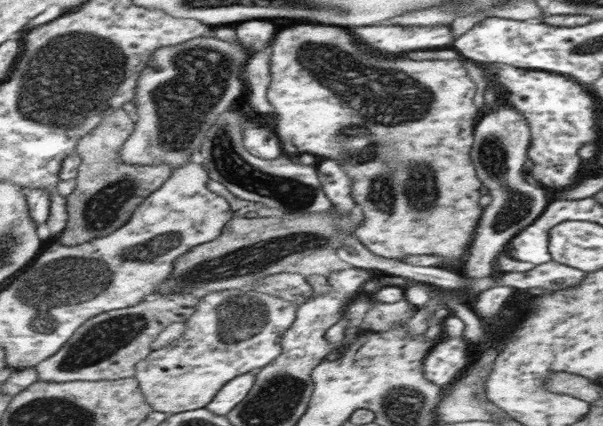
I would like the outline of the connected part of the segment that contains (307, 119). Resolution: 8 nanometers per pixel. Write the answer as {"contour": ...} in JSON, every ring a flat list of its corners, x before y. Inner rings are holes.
{"contour":[[297,25,297,27,289,27,289,29,283,29,279,31,277,35,274,35,274,38,269,43,270,44,270,74,271,74,271,83,267,89,267,98,269,98,269,103,273,105,275,113,277,113,277,125,275,125,275,134,280,139,280,145,282,146,282,153,287,157,291,158,294,155,301,154,311,154,319,157,319,159,329,158,334,160,338,165,343,167,343,170,349,175,349,178,352,180,352,197,357,205,357,210,363,214,363,221,358,226,354,235,357,236,357,239,375,255,381,257,389,257,389,255,401,255,402,251,407,251,407,254,410,255,423,255,423,254,433,254,441,255,445,257,445,265,451,265,455,261,459,261,463,257,463,253,467,251,467,245,471,243,471,237,473,237,473,229,477,226,479,219,482,219,481,205,481,181,475,173,475,167,473,167,473,161,469,157,469,151,471,151,471,145,473,145,473,129,475,129,475,123,477,123,477,117,479,117,479,107,475,105,473,97,475,97,475,83,469,79,467,71,463,69,463,63,461,61,407,61,407,59,385,59,385,57,379,57,379,55,373,55,361,47,357,47,357,43,353,45,353,37,345,31,342,27,335,27,335,25]]}

